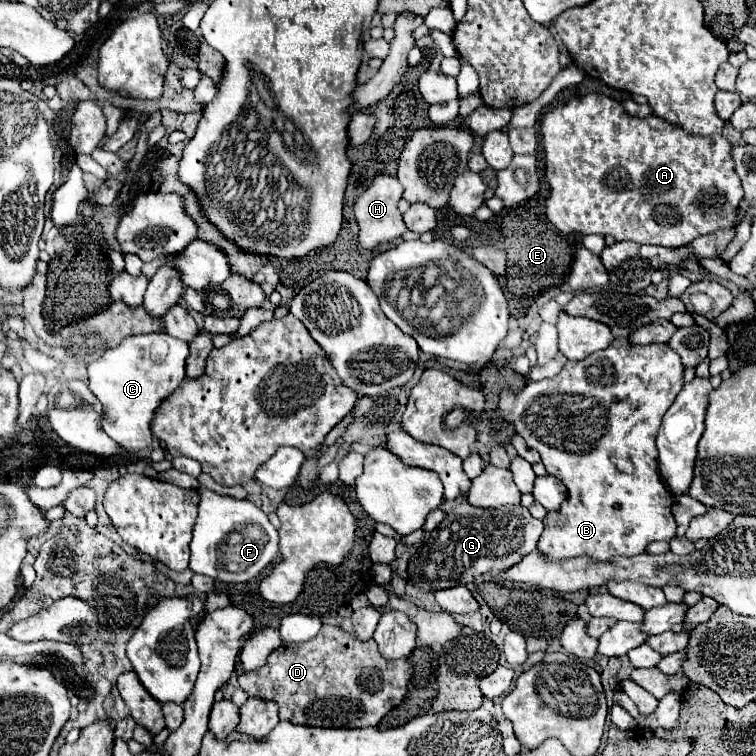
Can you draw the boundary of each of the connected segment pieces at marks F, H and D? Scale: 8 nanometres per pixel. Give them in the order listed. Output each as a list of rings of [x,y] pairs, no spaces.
[[[198,488],[200,510],[190,542],[190,570],[220,582],[248,582],[256,578],[270,560],[278,554],[278,530],[270,524],[268,516],[248,500],[220,496],[212,490]]]
[[[376,176],[374,182],[356,198],[354,202],[354,214],[360,226],[360,246],[364,250],[376,250],[378,244],[390,242],[400,238],[406,232],[406,226],[402,224],[402,214],[398,210],[398,202],[402,198],[404,188],[394,176]]]
[[[322,626],[314,640],[276,648],[262,666],[238,676],[240,688],[250,698],[272,700],[280,706],[280,720],[316,728],[376,726],[404,700],[412,678],[408,660],[386,660],[374,640],[354,640],[338,626]]]

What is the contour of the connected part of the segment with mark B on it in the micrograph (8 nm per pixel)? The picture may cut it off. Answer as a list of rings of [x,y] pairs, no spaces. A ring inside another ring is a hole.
[[[616,338],[610,348],[594,352],[580,364],[566,364],[554,380],[528,382],[522,390],[502,390],[498,406],[480,414],[458,408],[446,416],[446,426],[456,428],[464,422],[484,420],[498,432],[502,424],[512,424],[526,444],[540,452],[546,472],[562,480],[568,488],[566,504],[558,512],[548,512],[544,518],[544,532],[538,548],[550,560],[568,560],[576,556],[590,556],[608,560],[614,556],[642,554],[650,542],[670,540],[676,534],[676,522],[670,512],[674,496],[666,490],[658,476],[656,432],[666,410],[682,390],[682,362],[668,344],[634,346],[626,338]]]

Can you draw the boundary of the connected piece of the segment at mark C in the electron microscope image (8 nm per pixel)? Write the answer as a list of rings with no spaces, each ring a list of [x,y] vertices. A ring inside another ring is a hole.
[[[150,332],[122,340],[88,366],[88,386],[104,406],[102,428],[124,450],[142,450],[152,444],[150,424],[154,412],[186,378],[186,356],[188,344],[184,340],[172,338],[166,332]]]

